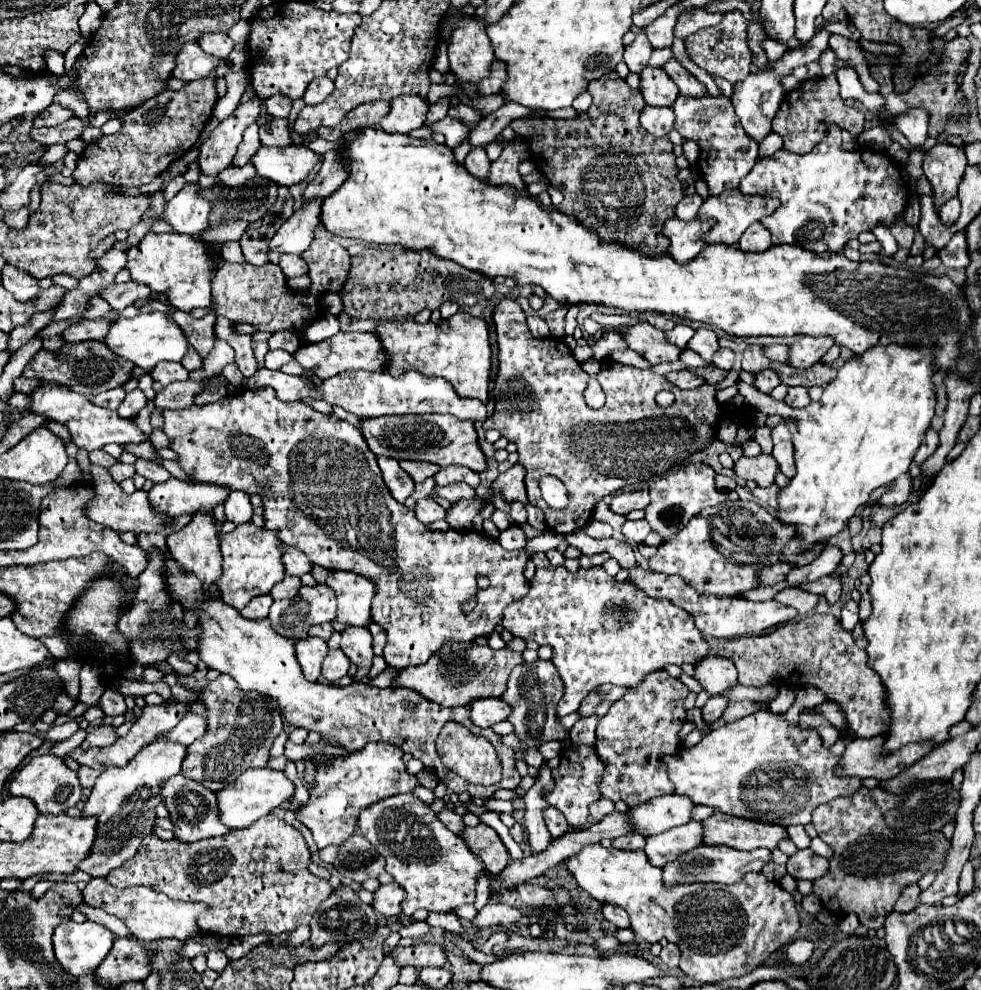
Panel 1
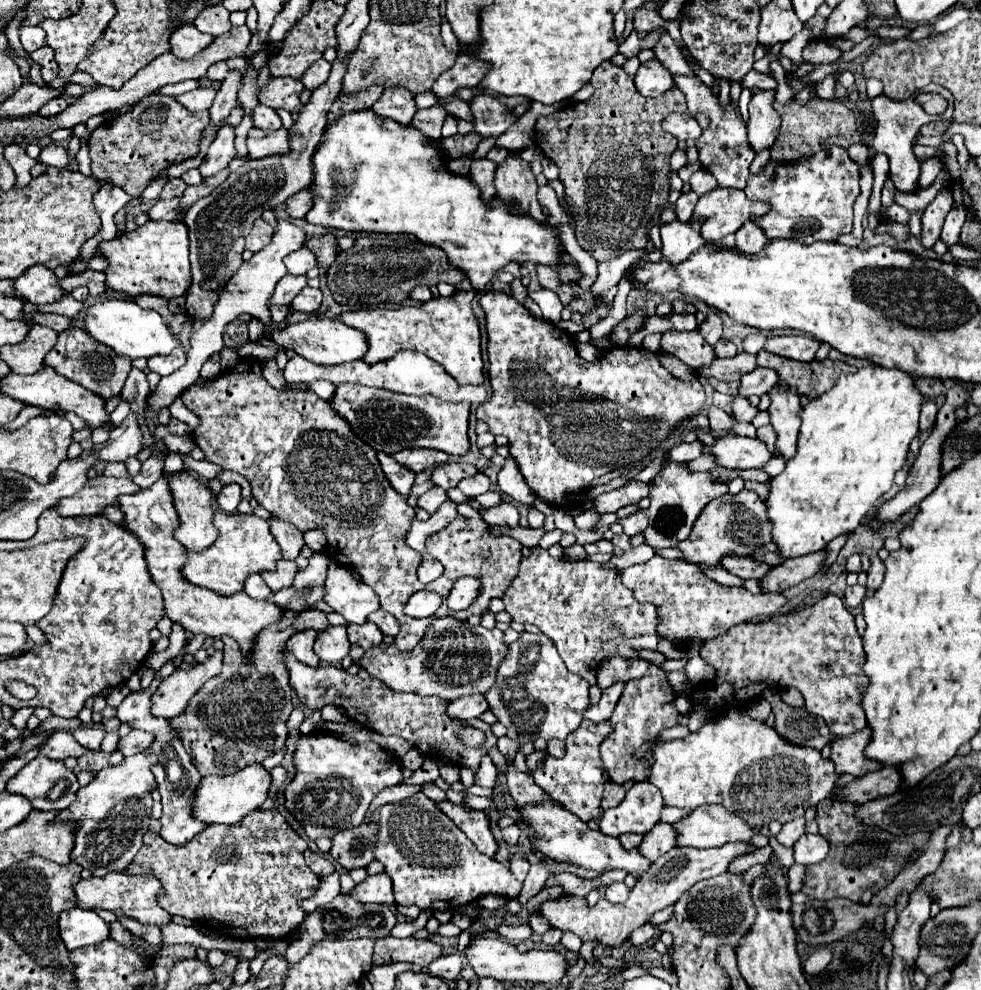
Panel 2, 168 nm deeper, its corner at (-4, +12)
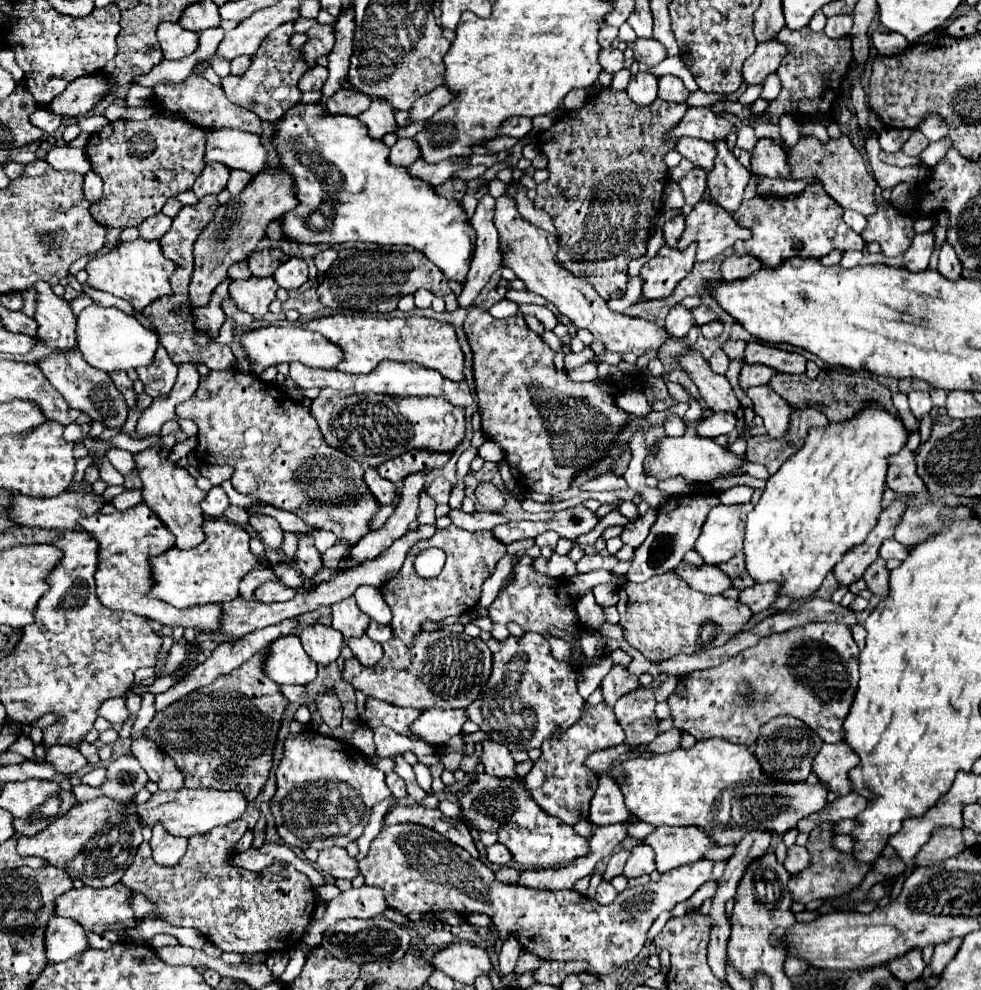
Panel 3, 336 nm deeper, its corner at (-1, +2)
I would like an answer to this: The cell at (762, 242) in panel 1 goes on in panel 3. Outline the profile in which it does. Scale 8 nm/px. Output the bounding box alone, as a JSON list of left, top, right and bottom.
[721,254,761,280]

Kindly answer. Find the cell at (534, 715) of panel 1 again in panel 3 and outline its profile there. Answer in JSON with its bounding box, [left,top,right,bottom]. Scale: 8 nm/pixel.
[465,632,585,752]

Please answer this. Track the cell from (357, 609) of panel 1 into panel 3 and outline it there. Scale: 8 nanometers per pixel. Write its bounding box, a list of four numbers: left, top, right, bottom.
[331,598,371,638]

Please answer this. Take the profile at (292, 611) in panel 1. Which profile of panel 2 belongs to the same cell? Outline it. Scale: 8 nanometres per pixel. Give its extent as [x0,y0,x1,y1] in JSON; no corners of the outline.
[268,550,330,612]

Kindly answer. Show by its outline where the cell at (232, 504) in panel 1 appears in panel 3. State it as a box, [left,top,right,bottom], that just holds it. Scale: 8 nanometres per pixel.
[201,486,229,518]

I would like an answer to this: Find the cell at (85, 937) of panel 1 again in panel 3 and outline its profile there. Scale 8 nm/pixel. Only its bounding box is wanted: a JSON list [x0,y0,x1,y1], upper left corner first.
[45,916,89,962]

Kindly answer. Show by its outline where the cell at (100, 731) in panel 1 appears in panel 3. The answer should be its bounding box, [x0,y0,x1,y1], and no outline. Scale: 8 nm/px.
[45,746,87,774]

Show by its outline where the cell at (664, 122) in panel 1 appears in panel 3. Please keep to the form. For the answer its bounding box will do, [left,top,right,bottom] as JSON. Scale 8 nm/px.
[677,138,715,172]

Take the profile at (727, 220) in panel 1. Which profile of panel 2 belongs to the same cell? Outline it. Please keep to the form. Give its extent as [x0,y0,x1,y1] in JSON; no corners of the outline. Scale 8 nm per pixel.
[694,188,768,242]

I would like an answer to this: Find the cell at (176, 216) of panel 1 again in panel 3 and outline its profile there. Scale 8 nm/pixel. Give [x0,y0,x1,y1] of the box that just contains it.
[139,212,171,240]

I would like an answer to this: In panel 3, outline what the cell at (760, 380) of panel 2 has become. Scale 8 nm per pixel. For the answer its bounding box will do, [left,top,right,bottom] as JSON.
[697,412,737,438]

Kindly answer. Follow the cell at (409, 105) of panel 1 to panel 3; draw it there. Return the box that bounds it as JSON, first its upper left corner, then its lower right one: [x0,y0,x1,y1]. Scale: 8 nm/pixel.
[359,98,397,138]

